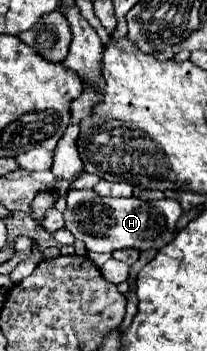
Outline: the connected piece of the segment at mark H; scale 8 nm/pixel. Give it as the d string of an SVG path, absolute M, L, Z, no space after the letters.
M72 188L66 194L64 228L86 244L88 252L114 252L122 248L162 248L174 238L174 228L182 216L182 208L176 200L162 198L144 202L134 196L130 198L100 198L94 190Z

